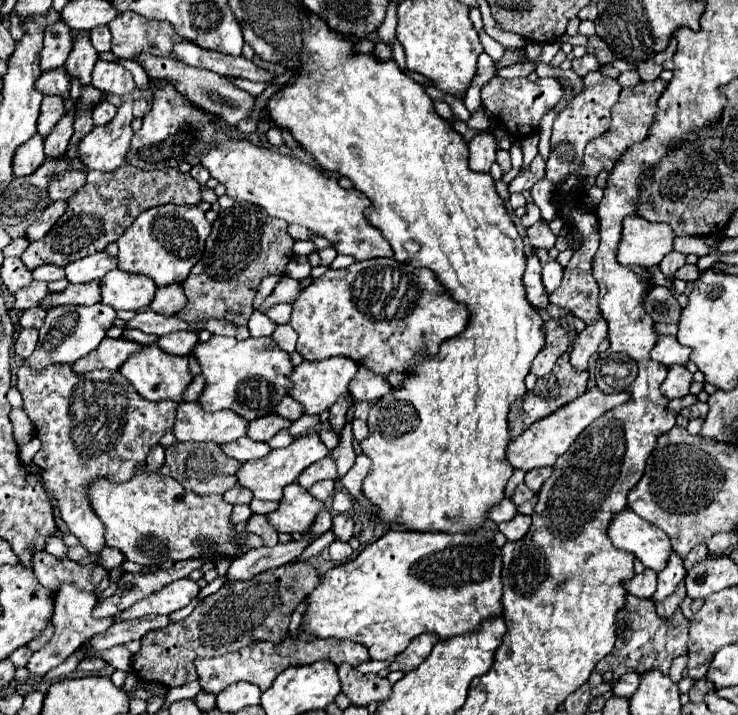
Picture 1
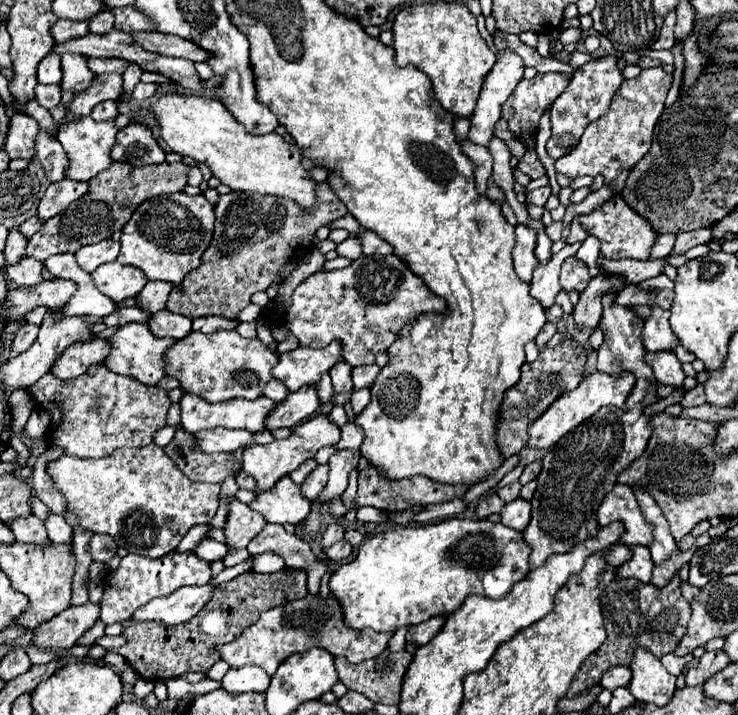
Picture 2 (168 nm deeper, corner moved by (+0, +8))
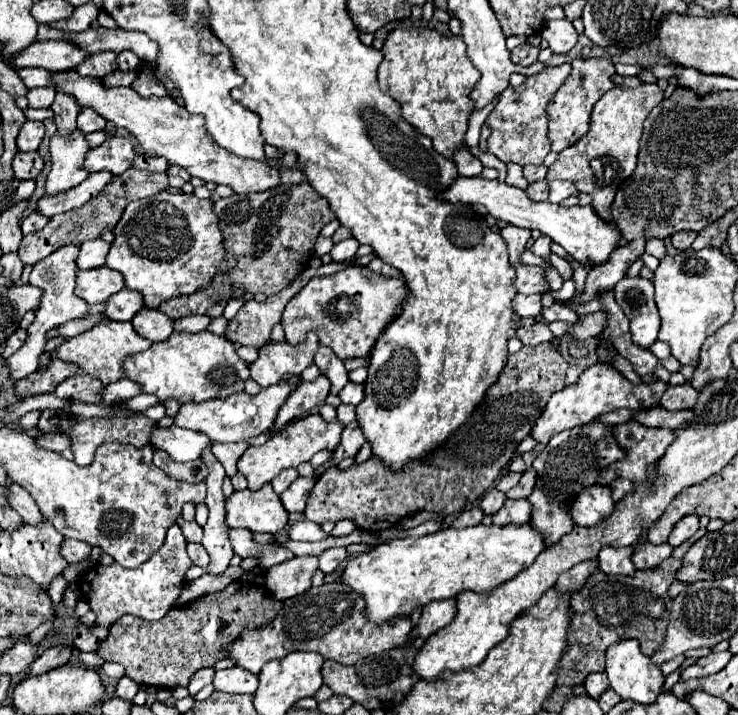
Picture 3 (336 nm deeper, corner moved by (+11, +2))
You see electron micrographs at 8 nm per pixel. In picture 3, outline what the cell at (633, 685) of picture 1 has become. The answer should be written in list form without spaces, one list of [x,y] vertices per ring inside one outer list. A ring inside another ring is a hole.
[[[594,672],[594,674],[588,674],[588,678],[584,680],[584,686],[592,698],[598,698],[604,690],[608,690],[608,678],[606,678],[606,674]]]

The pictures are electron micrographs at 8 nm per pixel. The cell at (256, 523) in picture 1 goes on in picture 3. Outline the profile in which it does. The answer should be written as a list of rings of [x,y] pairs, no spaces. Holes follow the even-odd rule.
[[[206,448],[200,456],[204,464],[208,466],[208,476],[206,476],[206,504],[210,508],[210,518],[208,524],[204,526],[204,538],[202,546],[210,554],[210,564],[208,564],[208,574],[220,574],[228,568],[230,558],[234,556],[234,550],[228,542],[228,526],[224,526],[224,494],[222,494],[222,480],[226,476],[222,464],[214,458],[212,450]]]

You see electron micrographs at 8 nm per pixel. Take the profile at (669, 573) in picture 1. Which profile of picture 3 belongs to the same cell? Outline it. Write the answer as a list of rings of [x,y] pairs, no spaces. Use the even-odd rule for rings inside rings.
[[[616,478],[610,482],[610,490],[612,490],[614,502],[618,502],[620,498],[624,498],[624,494],[628,494],[632,490],[632,482],[626,478]]]

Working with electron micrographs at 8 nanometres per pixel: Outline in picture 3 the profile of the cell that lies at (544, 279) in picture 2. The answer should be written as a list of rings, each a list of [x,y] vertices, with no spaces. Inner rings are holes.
[[[516,294],[516,298],[512,300],[512,310],[516,316],[520,318],[536,318],[542,312],[542,304],[540,304],[540,294],[532,294],[532,296],[524,296],[524,294]]]

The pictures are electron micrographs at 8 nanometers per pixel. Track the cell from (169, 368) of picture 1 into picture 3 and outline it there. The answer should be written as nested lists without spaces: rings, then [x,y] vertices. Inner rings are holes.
[[[106,318],[100,324],[96,324],[94,328],[78,334],[74,338],[68,338],[64,344],[60,344],[52,352],[52,356],[54,358],[62,358],[64,362],[76,364],[78,366],[78,374],[88,374],[92,378],[98,378],[102,384],[110,384],[110,382],[116,382],[116,380],[120,380],[124,376],[122,370],[120,370],[124,358],[128,354],[142,352],[148,346],[152,346],[152,342],[142,338],[140,334],[136,334],[130,322],[116,322],[116,320],[108,320]]]

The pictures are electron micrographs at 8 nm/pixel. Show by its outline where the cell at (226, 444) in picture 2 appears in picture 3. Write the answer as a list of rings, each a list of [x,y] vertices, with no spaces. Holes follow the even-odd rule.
[[[154,426],[150,432],[150,444],[158,450],[164,450],[174,462],[188,462],[200,458],[200,452],[210,446],[204,434],[196,434],[192,430],[184,430],[180,426],[160,428]]]

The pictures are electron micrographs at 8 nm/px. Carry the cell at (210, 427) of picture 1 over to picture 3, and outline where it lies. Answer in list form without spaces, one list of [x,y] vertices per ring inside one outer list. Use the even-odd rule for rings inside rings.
[[[292,376],[292,378],[280,380],[274,386],[262,388],[256,396],[248,396],[246,392],[236,392],[230,398],[216,398],[216,400],[208,400],[208,402],[200,402],[200,404],[188,402],[188,404],[180,406],[180,412],[174,418],[174,424],[180,426],[180,428],[202,432],[212,442],[244,442],[250,436],[266,434],[274,426],[278,410],[282,408],[288,394],[298,384],[300,384],[300,378]]]

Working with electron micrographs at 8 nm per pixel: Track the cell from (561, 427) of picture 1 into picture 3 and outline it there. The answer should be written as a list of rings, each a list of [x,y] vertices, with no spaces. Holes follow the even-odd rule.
[[[598,362],[590,368],[586,368],[578,382],[572,384],[572,386],[566,386],[564,390],[556,392],[550,396],[542,416],[538,418],[534,430],[532,430],[532,436],[542,442],[542,444],[548,444],[548,440],[562,432],[562,430],[568,430],[568,428],[574,428],[574,426],[584,426],[588,422],[592,422],[596,418],[596,414],[606,414],[606,412],[612,412],[612,410],[620,410],[620,408],[630,408],[630,410],[646,410],[646,408],[652,408],[660,402],[664,390],[668,388],[666,382],[660,382],[660,380],[652,380],[652,382],[640,382],[640,384],[632,384],[630,380],[626,380],[612,364],[606,364],[606,362]]]

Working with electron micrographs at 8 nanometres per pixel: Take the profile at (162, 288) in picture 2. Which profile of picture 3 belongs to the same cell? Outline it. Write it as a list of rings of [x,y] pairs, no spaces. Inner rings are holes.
[[[122,288],[118,294],[112,294],[112,298],[108,298],[104,316],[110,320],[130,320],[142,308],[144,308],[144,302],[140,294],[136,294],[134,290]]]

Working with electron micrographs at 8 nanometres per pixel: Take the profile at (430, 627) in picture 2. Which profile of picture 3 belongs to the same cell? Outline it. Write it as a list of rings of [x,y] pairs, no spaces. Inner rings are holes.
[[[448,598],[448,602],[430,602],[424,606],[420,622],[412,630],[412,636],[416,638],[428,638],[446,624],[450,624],[456,616],[456,598]]]

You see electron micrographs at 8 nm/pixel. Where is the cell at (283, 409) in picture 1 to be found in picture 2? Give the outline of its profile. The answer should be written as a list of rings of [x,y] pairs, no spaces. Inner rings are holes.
[[[273,378],[273,380],[267,384],[267,388],[263,390],[263,394],[265,394],[267,398],[271,398],[273,402],[283,402],[283,400],[287,398],[287,394],[289,394],[289,392],[287,392],[285,384],[281,384],[279,380],[275,380],[275,378]]]

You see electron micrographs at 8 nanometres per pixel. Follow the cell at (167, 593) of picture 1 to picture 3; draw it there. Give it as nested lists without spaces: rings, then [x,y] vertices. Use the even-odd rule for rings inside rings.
[[[178,524],[168,528],[166,540],[158,552],[152,554],[150,560],[140,564],[138,568],[124,568],[118,562],[110,566],[94,566],[80,580],[80,592],[90,602],[92,612],[98,614],[96,624],[110,628],[120,616],[134,614],[142,620],[160,620],[176,602],[184,588],[184,572],[192,566],[192,560],[186,554],[186,538]]]

